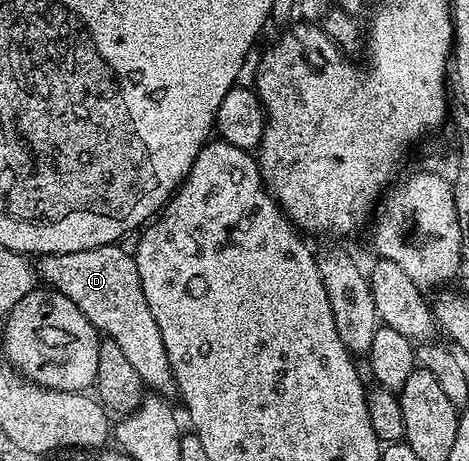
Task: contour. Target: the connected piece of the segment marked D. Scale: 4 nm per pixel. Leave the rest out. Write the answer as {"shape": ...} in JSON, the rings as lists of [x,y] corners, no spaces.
{"shape":[[[115,243],[88,251],[43,253],[36,261],[36,277],[43,286],[72,299],[103,338],[115,341],[122,348],[147,390],[170,399],[178,388],[168,363],[168,351],[164,351],[164,338],[160,336],[160,327],[156,327],[148,299],[144,299],[144,287],[140,287],[140,271],[136,271],[134,258],[122,247]]]}

